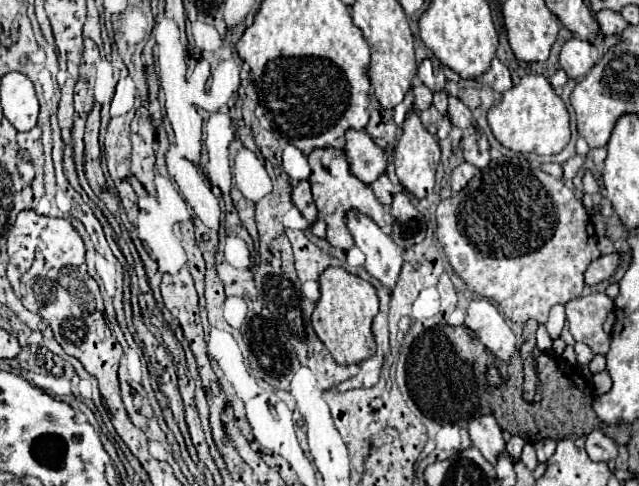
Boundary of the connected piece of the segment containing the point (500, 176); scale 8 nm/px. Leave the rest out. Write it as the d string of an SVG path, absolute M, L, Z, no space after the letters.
M519 156L491 160L487 168L475 172L461 192L441 200L435 216L437 238L453 266L453 272L465 282L469 292L497 302L503 314L517 324L525 324L527 320L545 324L549 310L555 304L579 298L585 288L585 268L601 256L593 224L589 222L589 214L583 204L561 180L533 168Z

